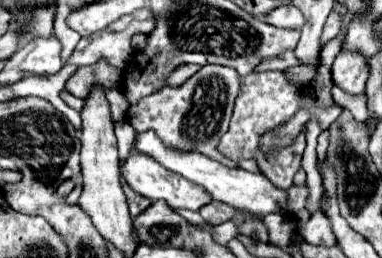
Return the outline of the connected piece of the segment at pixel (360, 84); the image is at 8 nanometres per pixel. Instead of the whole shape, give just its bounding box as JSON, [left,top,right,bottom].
[332,51,366,95]

